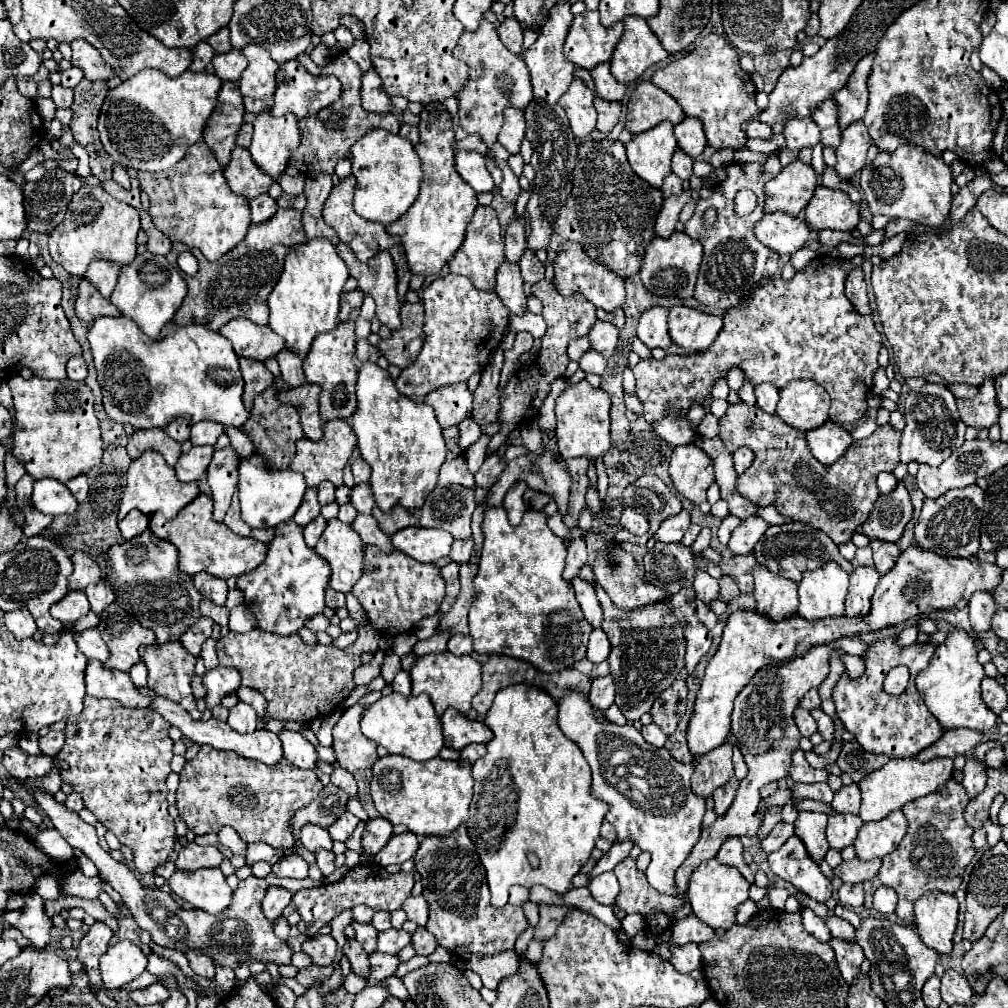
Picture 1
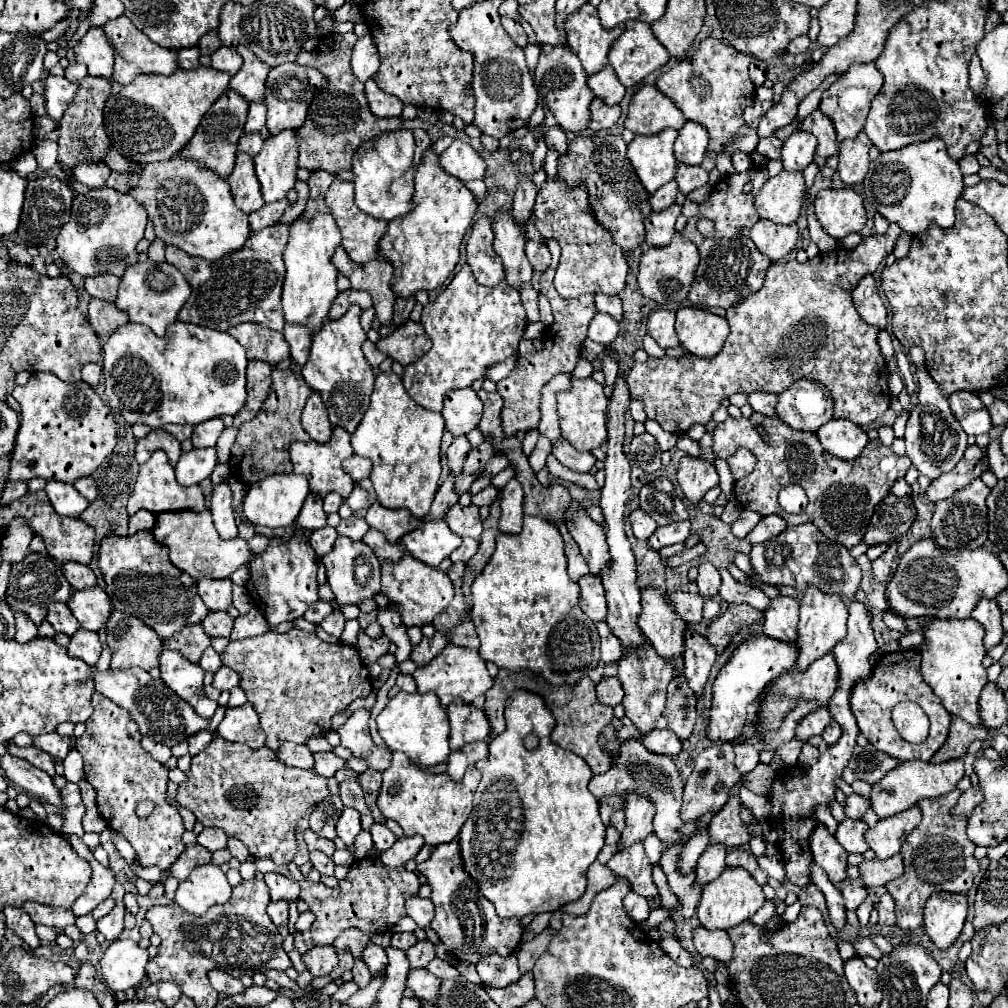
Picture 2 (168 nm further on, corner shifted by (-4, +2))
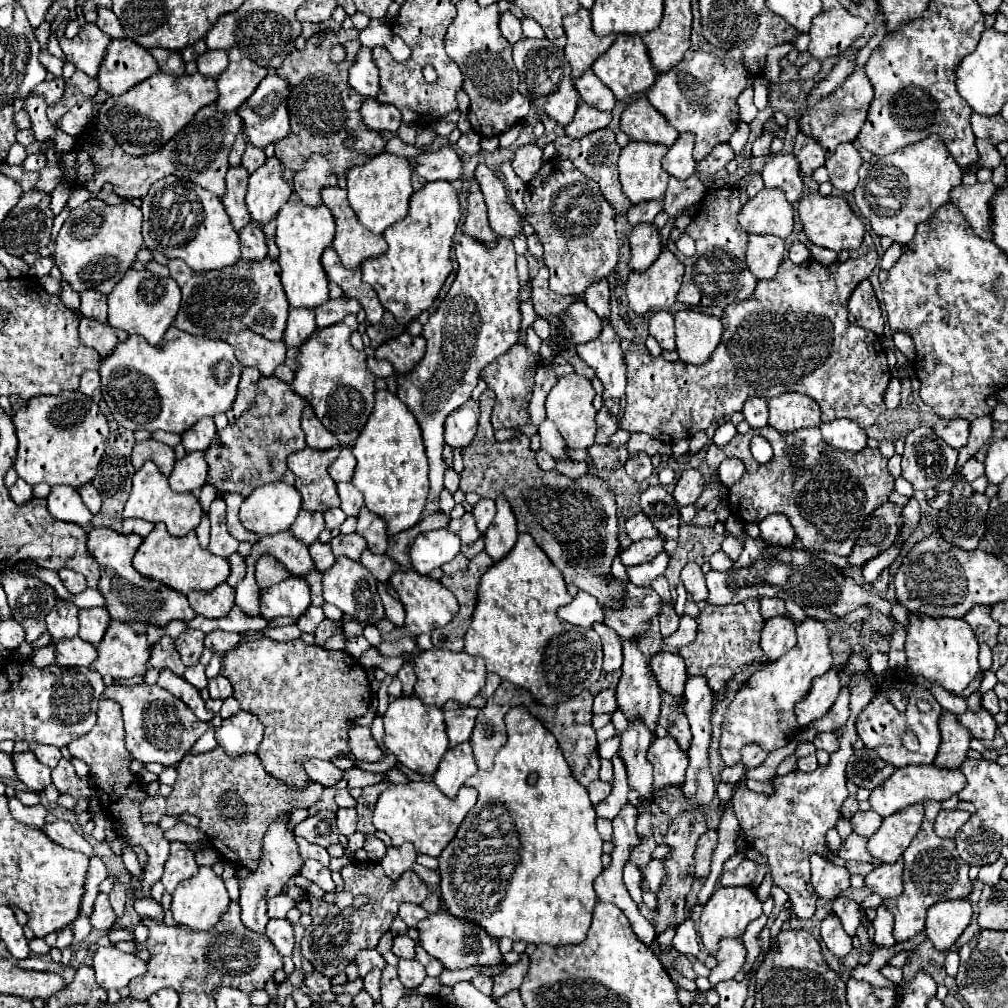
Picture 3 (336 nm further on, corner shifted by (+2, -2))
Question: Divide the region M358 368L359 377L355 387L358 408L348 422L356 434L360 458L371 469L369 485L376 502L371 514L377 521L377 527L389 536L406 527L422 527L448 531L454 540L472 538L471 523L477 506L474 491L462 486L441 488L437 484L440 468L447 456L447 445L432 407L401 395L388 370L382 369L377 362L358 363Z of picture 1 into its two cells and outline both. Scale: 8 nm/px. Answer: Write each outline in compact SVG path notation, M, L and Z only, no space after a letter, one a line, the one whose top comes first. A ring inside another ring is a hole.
M377 362L358 363L358 368L355 387L358 408L348 422L356 434L360 458L371 469L369 485L376 506L385 512L397 506L420 509L438 485L440 468L447 456L442 427L432 407L401 395L388 370Z
M436 486L430 492L423 507L415 510L407 510L404 507L393 507L392 510L385 512L377 506L372 508L372 518L377 521L377 527L385 535L394 535L406 527L422 527L426 529L441 529L452 534L454 540L472 538L471 523L474 510L476 510L474 491L472 488L462 486L440 487Z

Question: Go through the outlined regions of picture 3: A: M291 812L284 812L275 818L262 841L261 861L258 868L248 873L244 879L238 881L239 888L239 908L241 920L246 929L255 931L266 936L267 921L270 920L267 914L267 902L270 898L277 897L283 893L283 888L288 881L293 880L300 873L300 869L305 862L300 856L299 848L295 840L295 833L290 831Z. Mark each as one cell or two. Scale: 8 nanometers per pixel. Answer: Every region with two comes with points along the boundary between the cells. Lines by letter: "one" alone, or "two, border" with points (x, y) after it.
A: one

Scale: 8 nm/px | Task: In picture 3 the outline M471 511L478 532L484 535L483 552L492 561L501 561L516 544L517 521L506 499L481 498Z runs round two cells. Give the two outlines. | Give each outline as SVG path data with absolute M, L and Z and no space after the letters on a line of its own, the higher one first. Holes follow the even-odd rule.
M481 498L473 508L474 509L471 513L476 521L478 532L483 534L486 532L486 529L488 529L488 526L492 524L492 520L496 515L495 500L490 498Z
M499 498L495 500L495 504L496 515L492 524L483 533L485 543L483 552L486 552L492 561L497 562L510 553L516 544L518 531L517 521L508 501Z

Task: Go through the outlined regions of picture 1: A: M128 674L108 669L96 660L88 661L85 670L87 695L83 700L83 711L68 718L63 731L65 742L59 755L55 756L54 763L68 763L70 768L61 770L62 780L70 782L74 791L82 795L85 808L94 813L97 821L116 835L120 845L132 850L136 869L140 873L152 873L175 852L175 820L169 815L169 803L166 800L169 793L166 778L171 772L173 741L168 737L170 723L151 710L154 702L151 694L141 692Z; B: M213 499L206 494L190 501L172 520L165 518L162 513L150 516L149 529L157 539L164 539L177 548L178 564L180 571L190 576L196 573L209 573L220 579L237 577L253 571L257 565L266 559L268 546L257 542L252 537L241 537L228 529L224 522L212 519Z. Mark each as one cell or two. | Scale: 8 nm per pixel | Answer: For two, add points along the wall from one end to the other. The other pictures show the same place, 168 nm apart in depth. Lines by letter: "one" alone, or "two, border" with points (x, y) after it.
A: two, border (87, 694), (97, 697), (109, 697), (127, 707), (148, 707), (150, 709)
B: one

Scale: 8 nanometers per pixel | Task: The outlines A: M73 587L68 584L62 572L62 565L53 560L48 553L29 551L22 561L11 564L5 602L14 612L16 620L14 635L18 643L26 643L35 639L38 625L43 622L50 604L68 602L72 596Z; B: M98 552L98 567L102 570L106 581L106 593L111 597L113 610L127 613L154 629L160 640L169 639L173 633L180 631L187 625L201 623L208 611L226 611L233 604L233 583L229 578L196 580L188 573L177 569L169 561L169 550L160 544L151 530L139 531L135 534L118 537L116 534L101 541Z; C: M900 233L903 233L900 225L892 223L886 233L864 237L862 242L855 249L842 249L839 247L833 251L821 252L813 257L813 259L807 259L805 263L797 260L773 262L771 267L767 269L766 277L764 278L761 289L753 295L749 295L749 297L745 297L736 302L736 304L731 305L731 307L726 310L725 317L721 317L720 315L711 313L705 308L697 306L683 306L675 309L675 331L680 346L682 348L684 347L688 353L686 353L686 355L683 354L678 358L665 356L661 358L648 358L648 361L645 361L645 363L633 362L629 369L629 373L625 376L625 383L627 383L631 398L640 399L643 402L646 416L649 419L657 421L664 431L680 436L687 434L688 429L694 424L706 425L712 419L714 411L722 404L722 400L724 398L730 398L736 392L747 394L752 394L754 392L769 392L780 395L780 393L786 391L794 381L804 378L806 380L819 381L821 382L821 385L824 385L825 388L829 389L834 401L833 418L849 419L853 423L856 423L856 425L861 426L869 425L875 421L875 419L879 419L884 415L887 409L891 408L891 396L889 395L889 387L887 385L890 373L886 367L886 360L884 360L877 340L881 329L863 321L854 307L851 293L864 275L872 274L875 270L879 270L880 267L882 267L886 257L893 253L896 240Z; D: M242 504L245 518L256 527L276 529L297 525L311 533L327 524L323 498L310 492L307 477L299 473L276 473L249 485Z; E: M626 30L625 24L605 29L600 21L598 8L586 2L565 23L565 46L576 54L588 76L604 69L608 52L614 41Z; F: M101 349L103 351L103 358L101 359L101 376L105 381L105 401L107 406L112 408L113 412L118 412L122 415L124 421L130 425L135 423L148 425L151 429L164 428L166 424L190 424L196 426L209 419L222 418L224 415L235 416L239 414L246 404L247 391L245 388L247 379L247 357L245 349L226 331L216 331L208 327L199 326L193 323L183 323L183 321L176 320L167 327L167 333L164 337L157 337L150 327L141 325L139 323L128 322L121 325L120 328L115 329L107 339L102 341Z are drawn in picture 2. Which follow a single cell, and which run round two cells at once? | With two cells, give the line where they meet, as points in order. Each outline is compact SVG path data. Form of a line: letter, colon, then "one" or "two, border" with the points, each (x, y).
A: two, border (14, 612), (16, 610), (22, 611), (37, 626)
B: two, border (197, 580), (196, 591), (209, 610)
C: two, border (724, 318), (728, 323), (728, 333), (718, 352), (708, 357), (688, 353)
D: two, border (309, 491), (295, 517), (295, 524)
E: one
F: one

